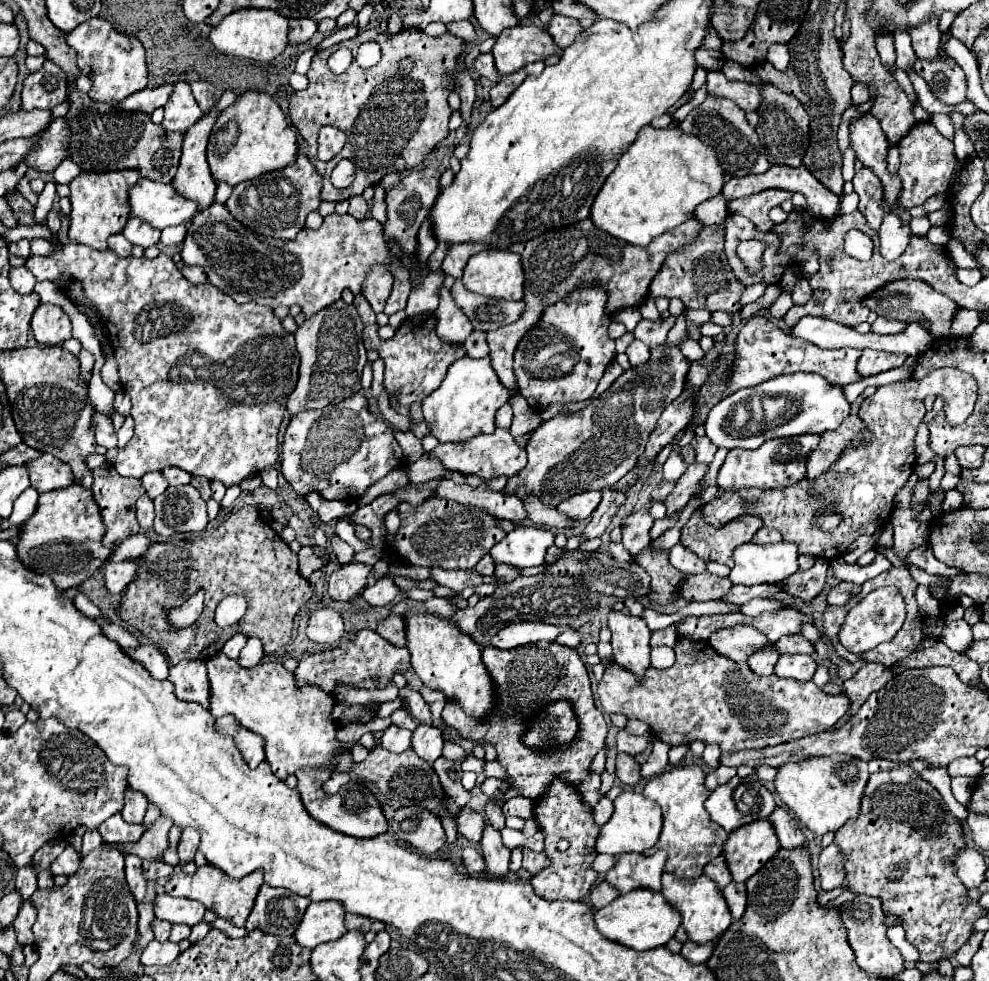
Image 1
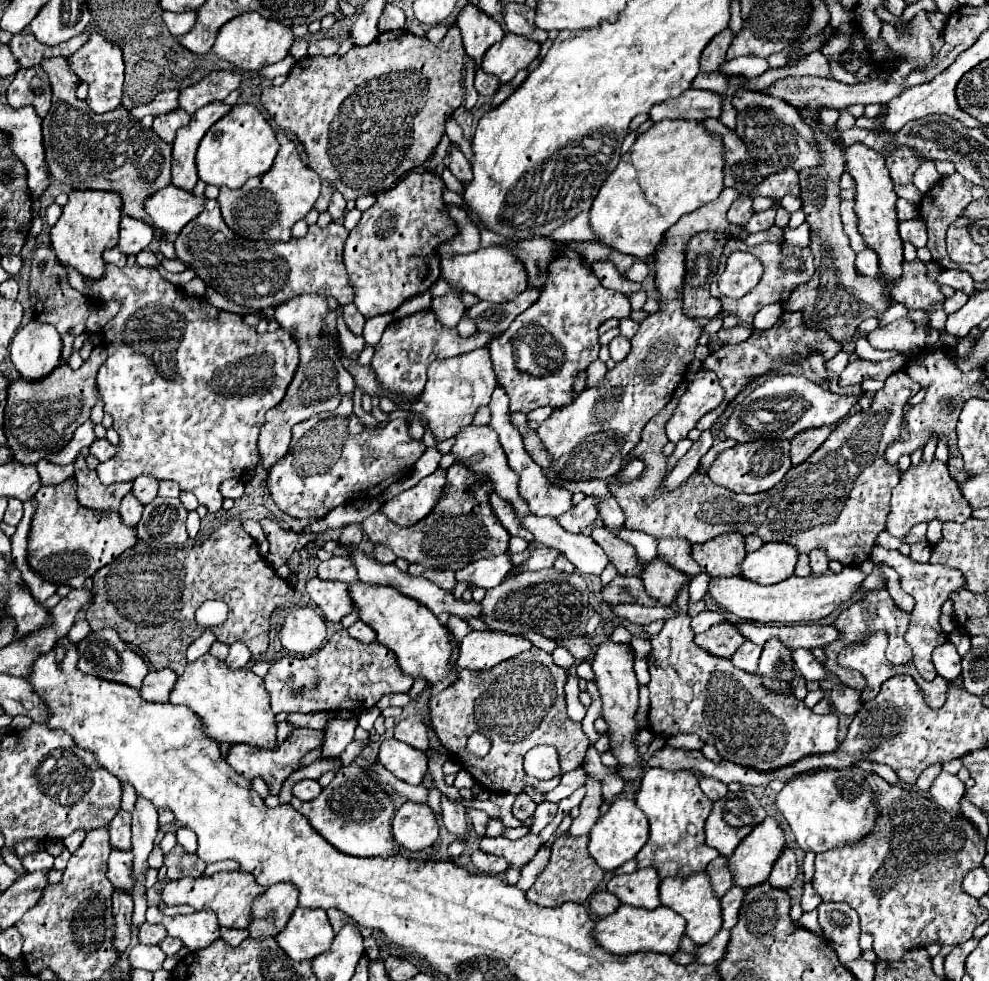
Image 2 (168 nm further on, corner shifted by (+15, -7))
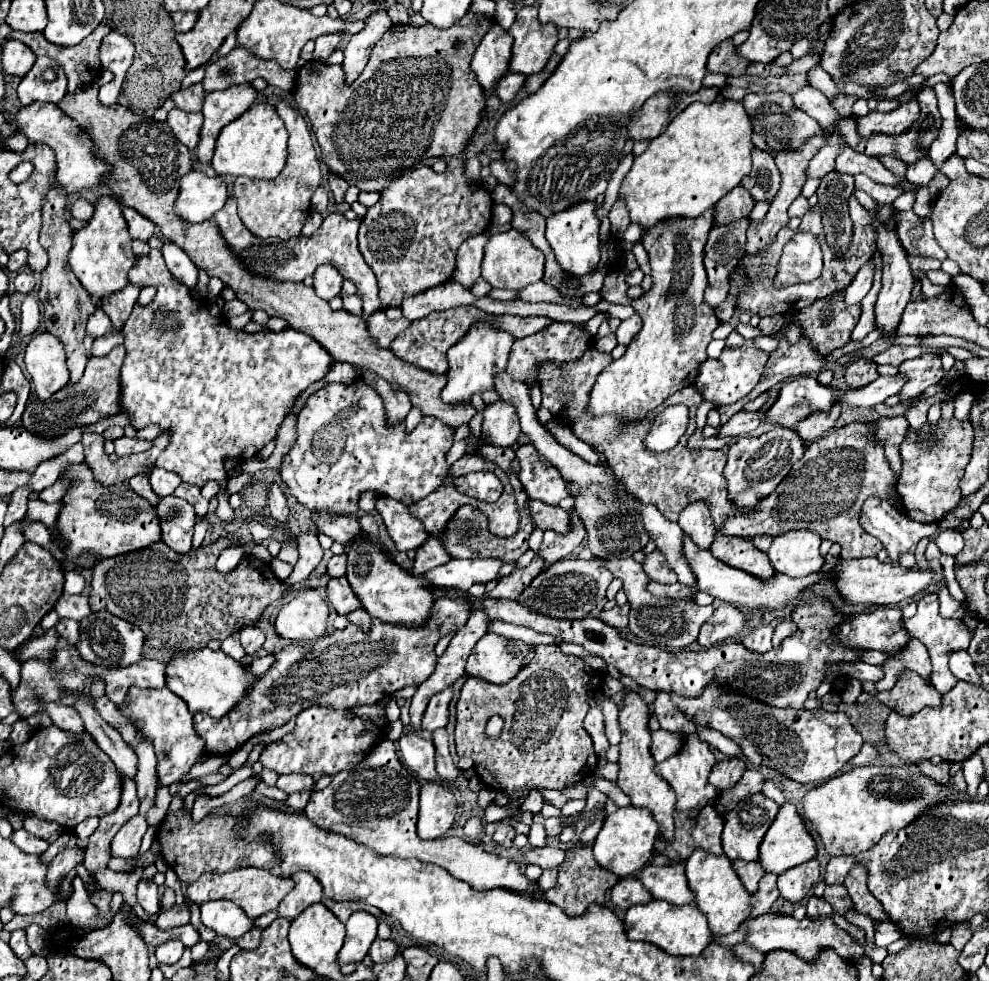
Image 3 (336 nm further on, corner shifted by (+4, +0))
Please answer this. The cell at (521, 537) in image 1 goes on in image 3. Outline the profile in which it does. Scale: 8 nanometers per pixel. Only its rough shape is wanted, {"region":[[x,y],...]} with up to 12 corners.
{"region":[[499,558],[449,560],[425,576],[443,596],[497,580]]}

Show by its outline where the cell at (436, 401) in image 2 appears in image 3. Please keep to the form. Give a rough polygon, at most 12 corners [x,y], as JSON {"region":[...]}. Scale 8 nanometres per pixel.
{"region":[[485,322],[447,352],[441,400],[471,404],[505,372],[513,338]]}

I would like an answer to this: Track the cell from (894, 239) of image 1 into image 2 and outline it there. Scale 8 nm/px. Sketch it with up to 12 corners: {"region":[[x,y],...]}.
{"region":[[870,247],[856,255],[856,273],[876,277],[878,257]]}

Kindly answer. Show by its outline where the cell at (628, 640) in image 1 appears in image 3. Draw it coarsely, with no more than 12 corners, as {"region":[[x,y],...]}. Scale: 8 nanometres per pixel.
{"region":[[649,704],[619,706],[619,788],[671,838],[675,794],[655,774]]}

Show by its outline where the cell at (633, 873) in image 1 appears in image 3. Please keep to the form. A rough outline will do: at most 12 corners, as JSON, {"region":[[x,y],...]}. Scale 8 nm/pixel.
{"region":[[683,862],[645,866],[635,878],[653,898],[691,902]]}

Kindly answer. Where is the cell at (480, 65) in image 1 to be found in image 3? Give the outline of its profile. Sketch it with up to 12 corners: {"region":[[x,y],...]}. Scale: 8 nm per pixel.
{"region":[[505,72],[495,86],[503,102],[523,86],[523,74]]}

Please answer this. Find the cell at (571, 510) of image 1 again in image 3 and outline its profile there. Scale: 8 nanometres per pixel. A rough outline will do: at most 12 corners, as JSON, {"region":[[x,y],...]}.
{"region":[[531,442],[515,456],[529,498],[557,506],[567,482],[535,454]]}

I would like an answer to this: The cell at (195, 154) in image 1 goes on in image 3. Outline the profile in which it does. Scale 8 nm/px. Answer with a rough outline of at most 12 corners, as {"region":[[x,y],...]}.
{"region":[[231,86],[207,94],[195,160],[209,164],[225,124],[255,102],[257,92]]}

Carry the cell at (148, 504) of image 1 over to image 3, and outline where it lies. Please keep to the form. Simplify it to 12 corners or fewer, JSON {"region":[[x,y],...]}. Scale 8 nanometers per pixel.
{"region":[[137,474],[129,480],[135,494],[151,506],[159,496],[151,490],[147,474]]}

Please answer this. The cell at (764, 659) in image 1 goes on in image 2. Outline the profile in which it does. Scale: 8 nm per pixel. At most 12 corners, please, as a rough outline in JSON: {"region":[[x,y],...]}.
{"region":[[744,641],[732,655],[734,667],[756,673],[762,647]]}

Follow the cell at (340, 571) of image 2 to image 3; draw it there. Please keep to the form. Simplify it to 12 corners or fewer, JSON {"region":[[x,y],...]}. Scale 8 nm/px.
{"region":[[345,554],[333,556],[327,564],[331,578],[345,576]]}

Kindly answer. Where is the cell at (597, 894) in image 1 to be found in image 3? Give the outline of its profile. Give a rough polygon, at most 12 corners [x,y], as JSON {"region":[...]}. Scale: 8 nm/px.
{"region":[[633,876],[621,878],[611,902],[621,910],[653,900]]}

